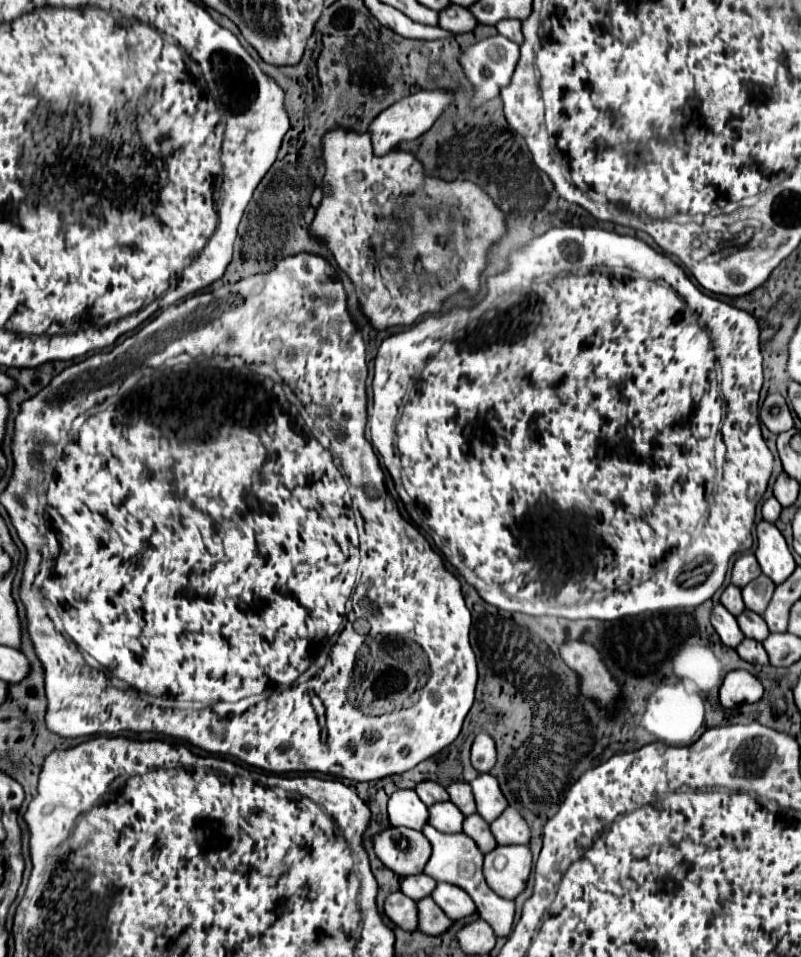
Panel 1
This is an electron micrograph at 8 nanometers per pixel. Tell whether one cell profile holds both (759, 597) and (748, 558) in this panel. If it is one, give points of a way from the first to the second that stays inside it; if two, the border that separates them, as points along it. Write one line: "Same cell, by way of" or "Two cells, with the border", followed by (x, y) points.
Two cells, with the border (742, 588), (745, 587), (745, 585), (748, 585), (751, 581), (754, 581), (757, 577), (759, 577), (759, 575), (762, 574)

